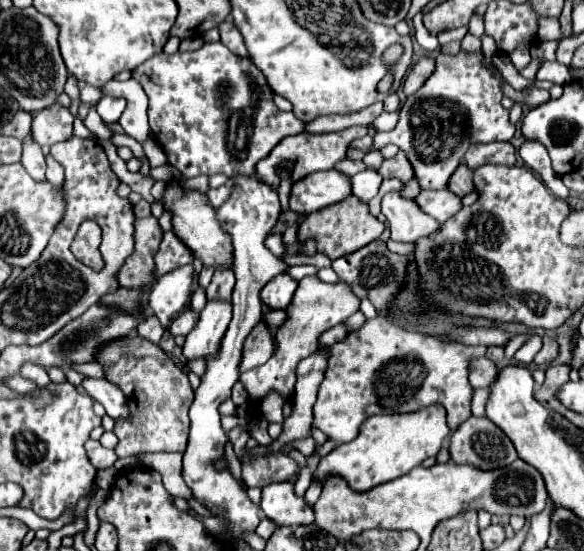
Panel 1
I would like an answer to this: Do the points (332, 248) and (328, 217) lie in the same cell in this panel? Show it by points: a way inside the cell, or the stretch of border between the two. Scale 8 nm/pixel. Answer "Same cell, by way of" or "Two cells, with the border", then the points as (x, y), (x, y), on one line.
Same cell, by way of (324, 240)

